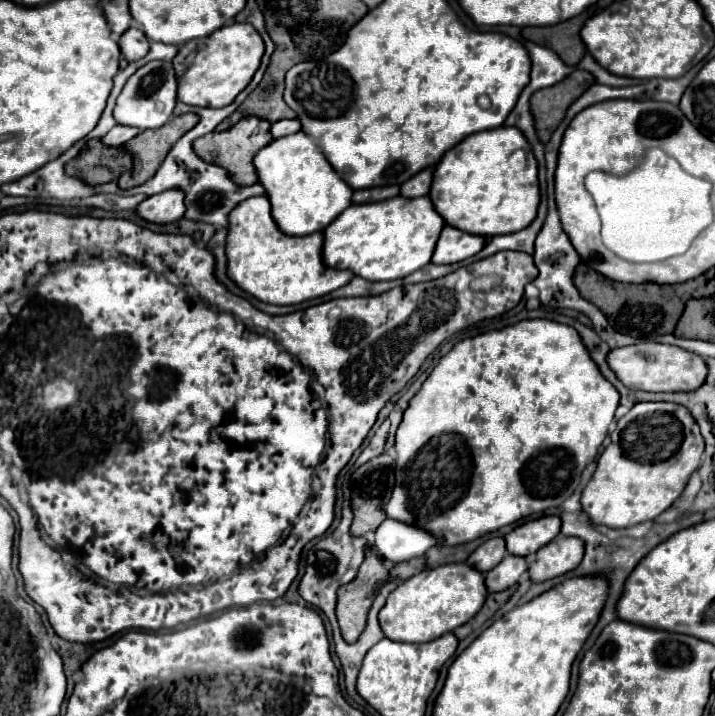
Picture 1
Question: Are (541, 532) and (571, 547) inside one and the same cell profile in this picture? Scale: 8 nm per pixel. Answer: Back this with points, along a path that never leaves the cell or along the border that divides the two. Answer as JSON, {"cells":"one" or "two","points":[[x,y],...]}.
{"cells":"two","points":[[527,558],[530,555],[535,555],[539,548],[544,548],[560,533]]}

